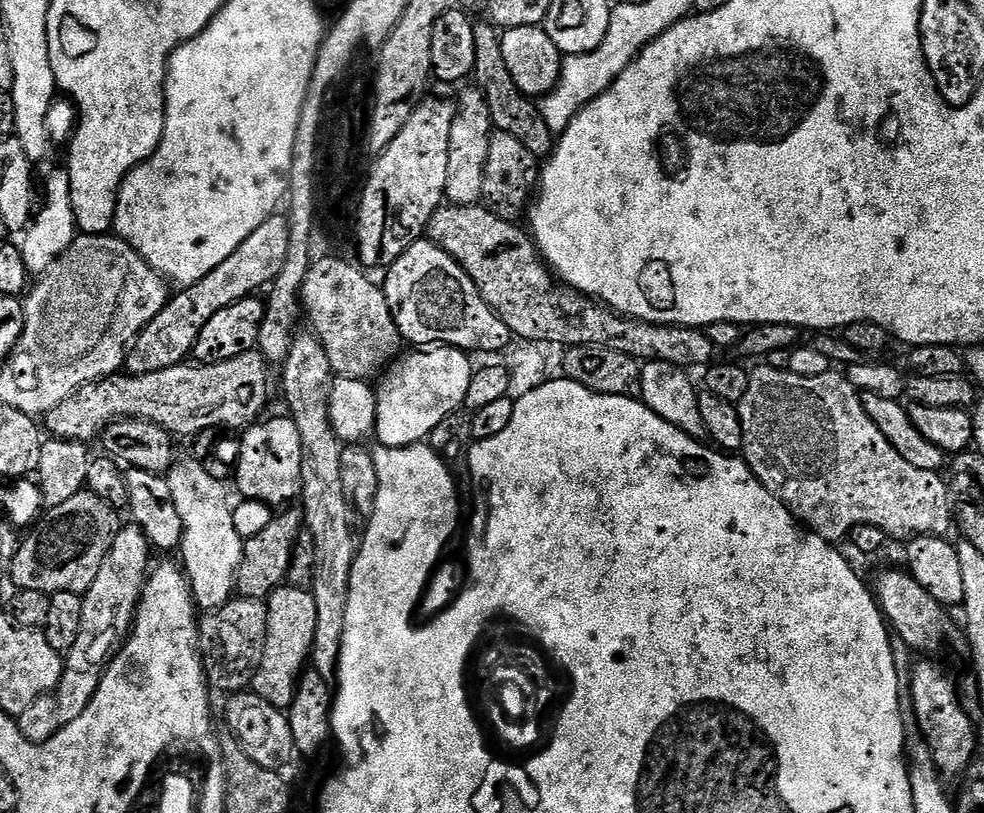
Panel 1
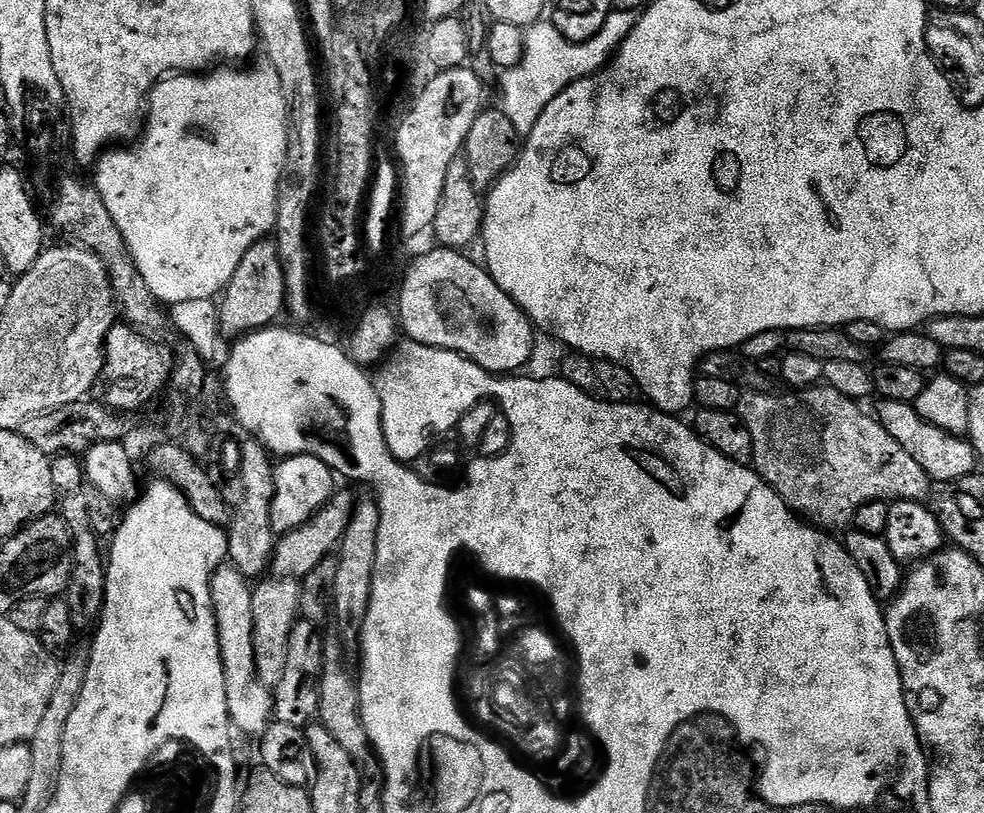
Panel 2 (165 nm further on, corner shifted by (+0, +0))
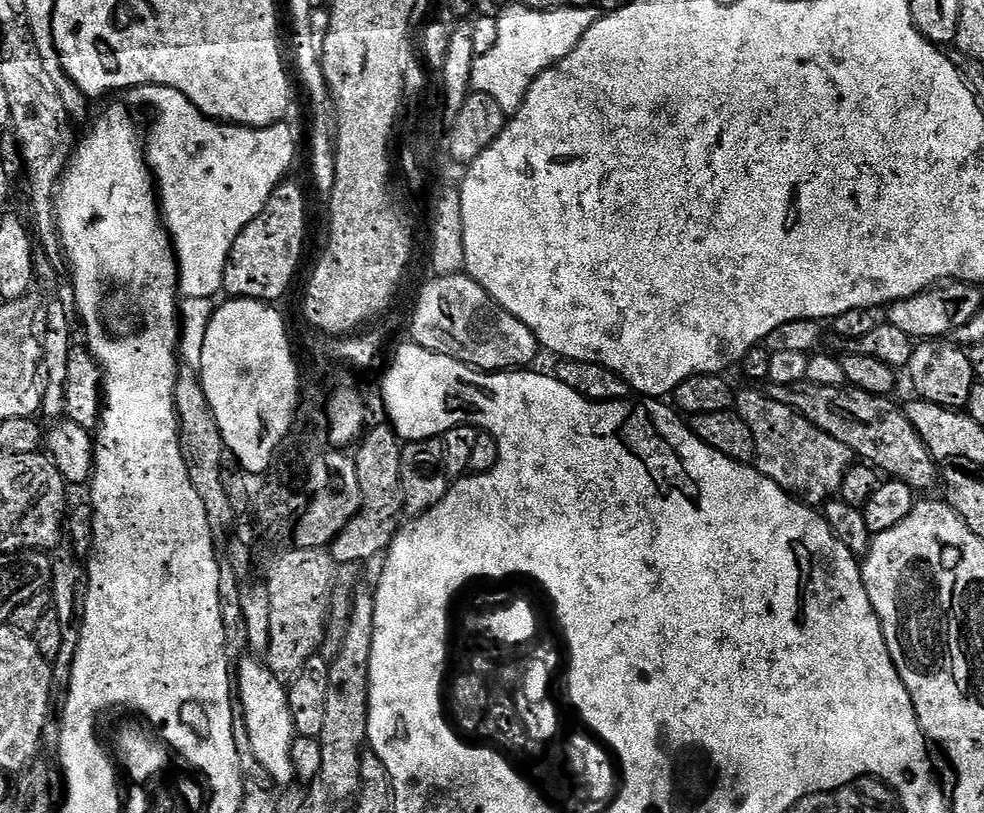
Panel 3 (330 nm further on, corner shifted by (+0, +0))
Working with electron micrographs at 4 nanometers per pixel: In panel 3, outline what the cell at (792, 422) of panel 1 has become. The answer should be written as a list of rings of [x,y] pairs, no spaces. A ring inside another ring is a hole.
[[[752,388],[735,393],[734,410],[754,433],[754,466],[762,475],[809,506],[823,506],[839,493],[842,478],[846,478],[854,463],[854,453],[838,438],[830,438],[830,434],[818,430],[802,414],[790,410],[790,406],[782,406],[782,402],[774,402],[763,391],[755,392]]]

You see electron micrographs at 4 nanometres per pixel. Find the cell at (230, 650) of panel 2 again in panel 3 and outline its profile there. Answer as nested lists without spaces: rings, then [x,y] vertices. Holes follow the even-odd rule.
[[[254,656],[244,659],[236,669],[236,692],[242,704],[242,722],[247,726],[252,753],[275,785],[286,786],[296,780],[295,738],[296,723],[288,702],[287,685],[278,682],[274,674]]]

